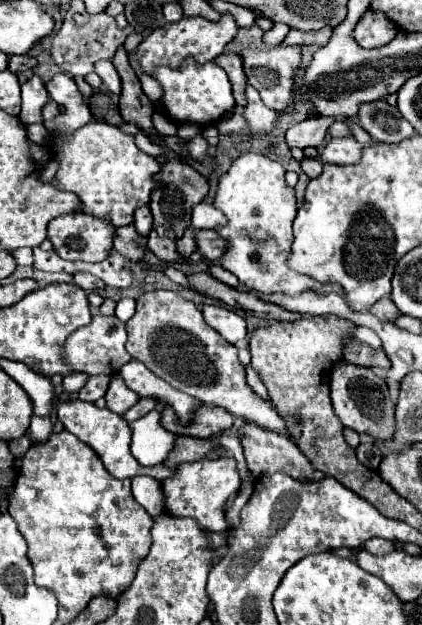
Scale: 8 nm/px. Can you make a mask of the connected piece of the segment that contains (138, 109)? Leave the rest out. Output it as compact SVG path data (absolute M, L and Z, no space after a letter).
M123 47L117 49L117 55L113 59L113 65L115 65L117 73L121 75L121 83L123 83L123 91L121 91L121 97L119 97L121 117L127 123L137 123L147 135L157 137L157 131L155 131L155 127L151 123L153 103L143 93L141 83L139 83L139 77L135 75L133 67L129 65L127 51Z

